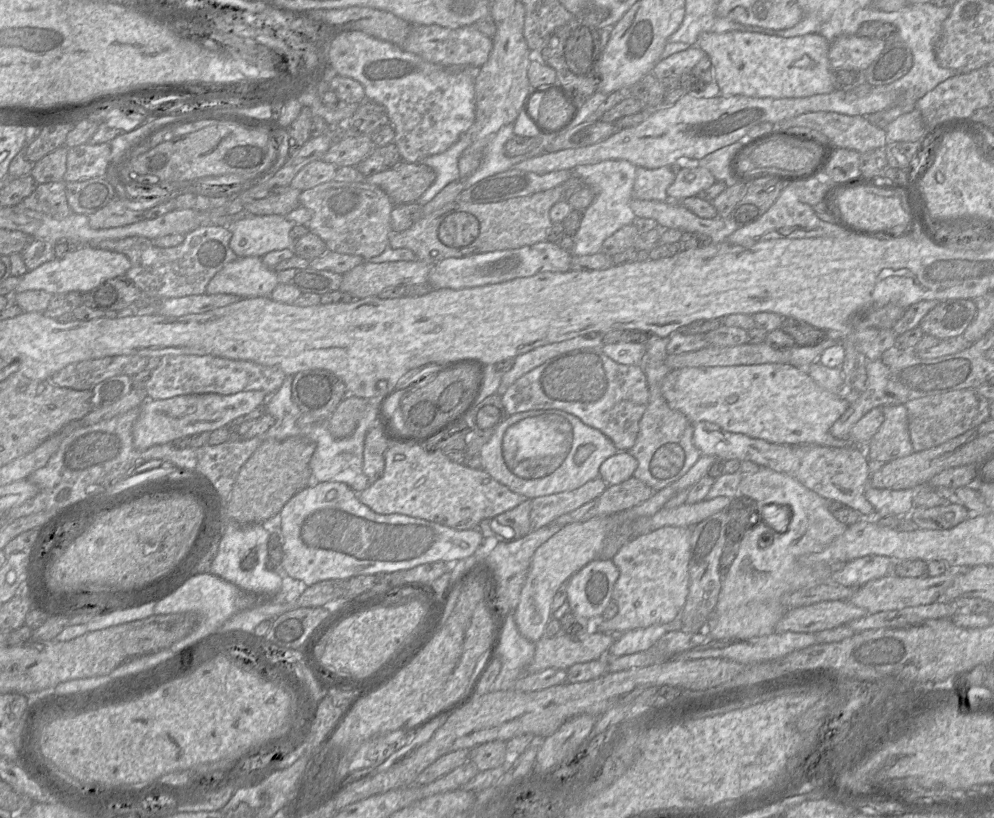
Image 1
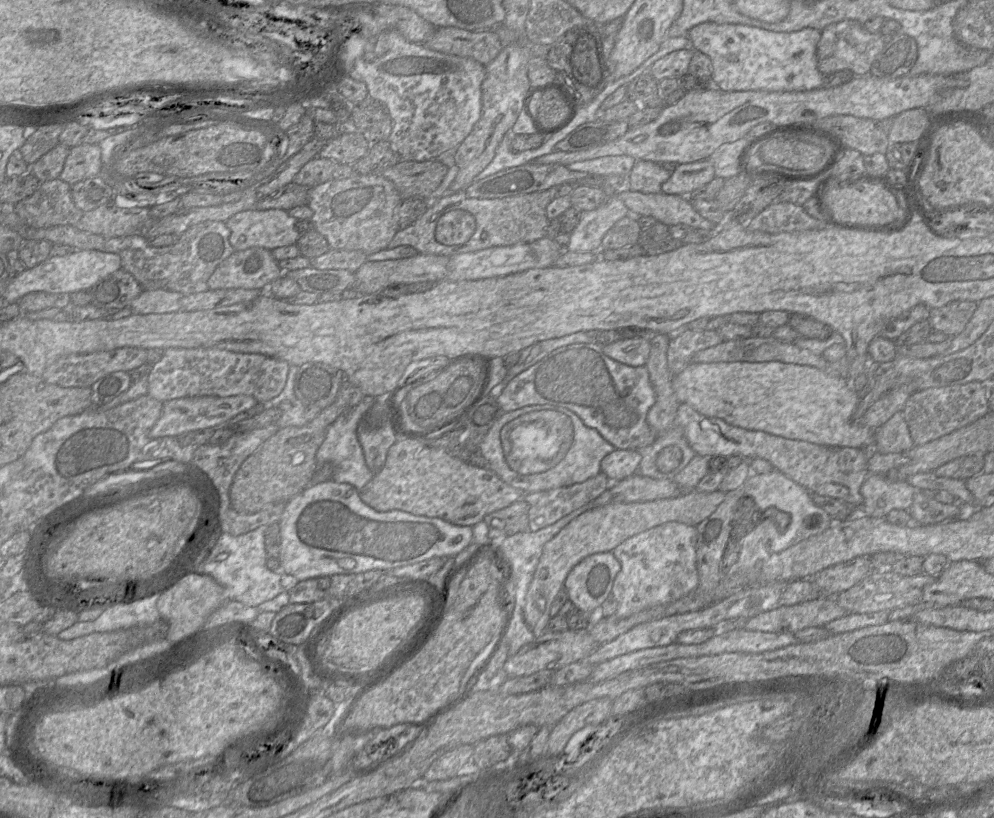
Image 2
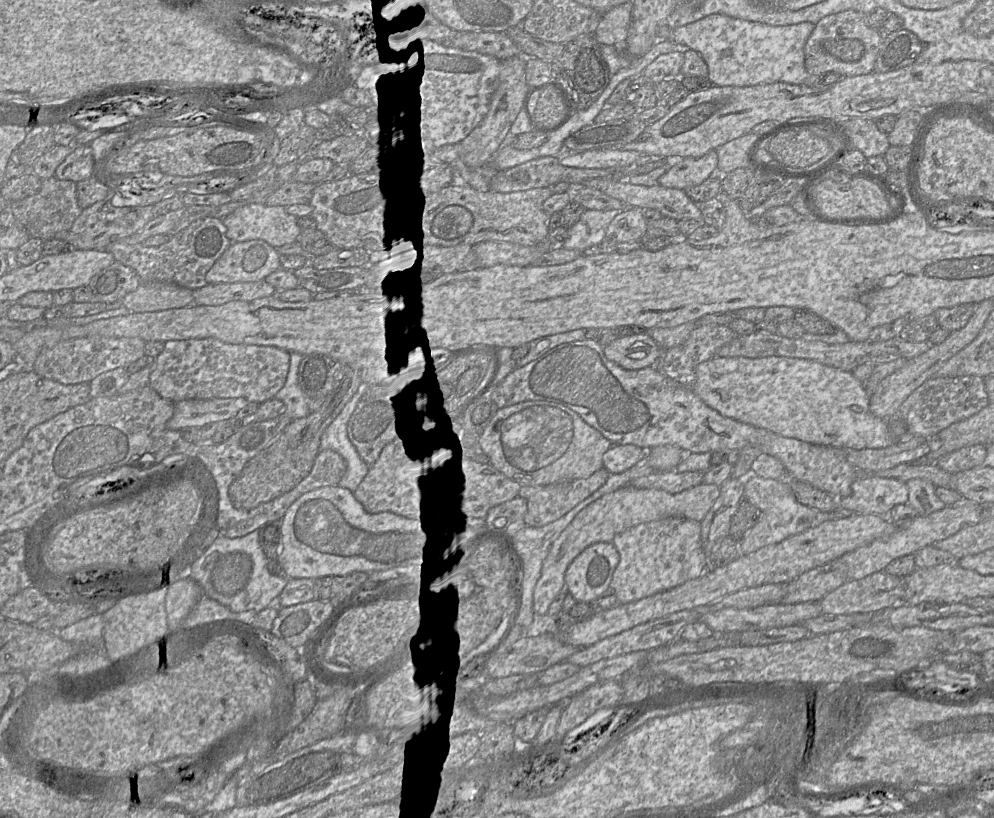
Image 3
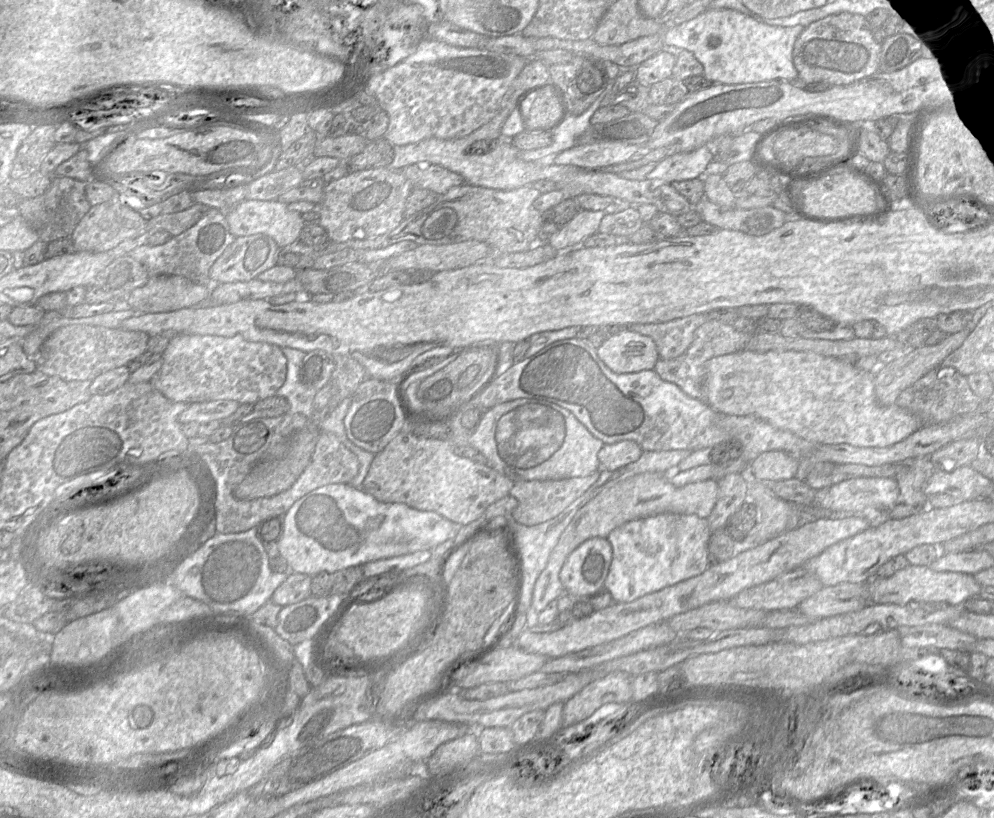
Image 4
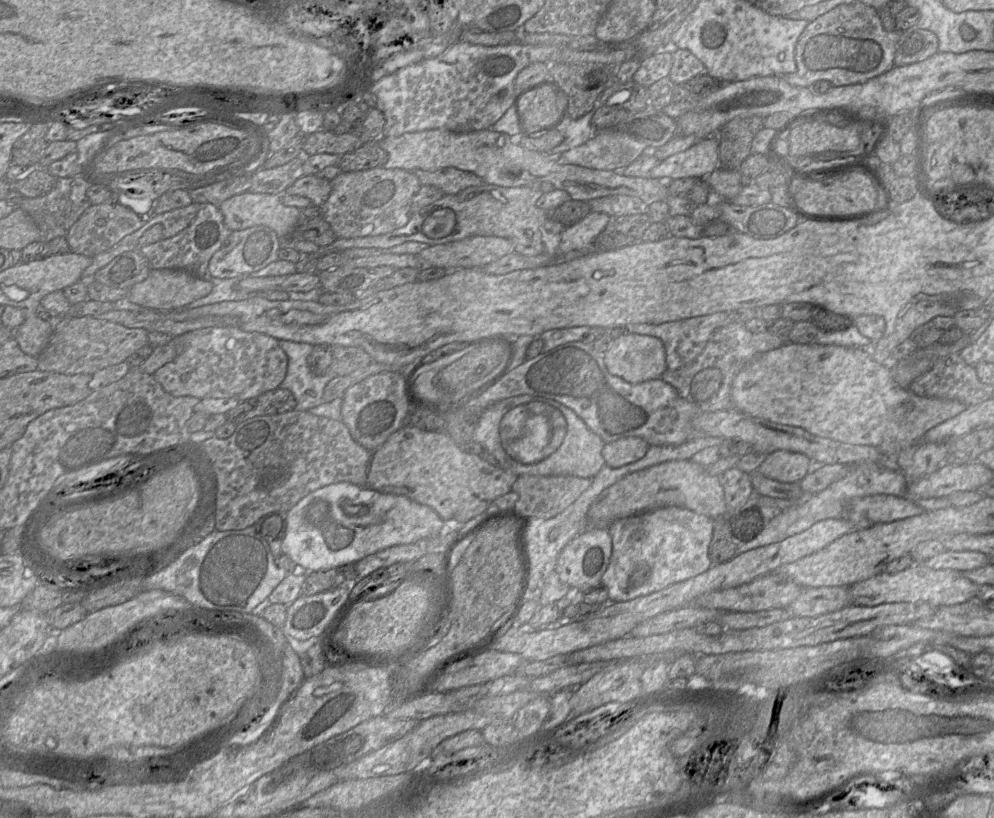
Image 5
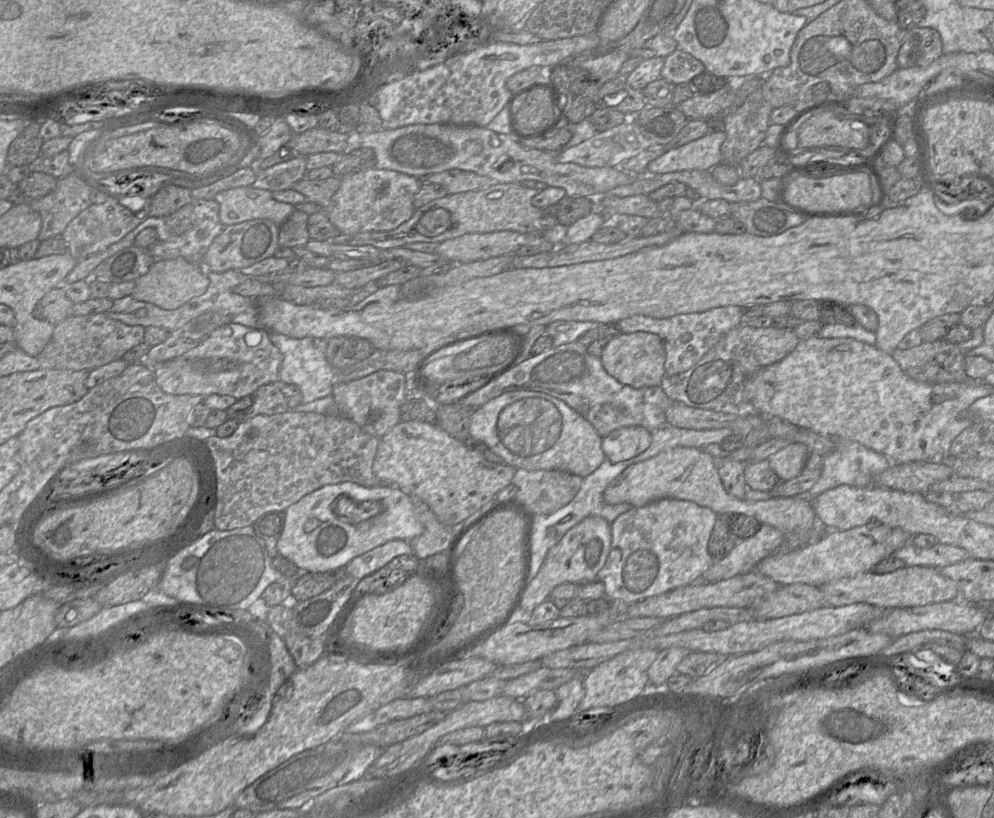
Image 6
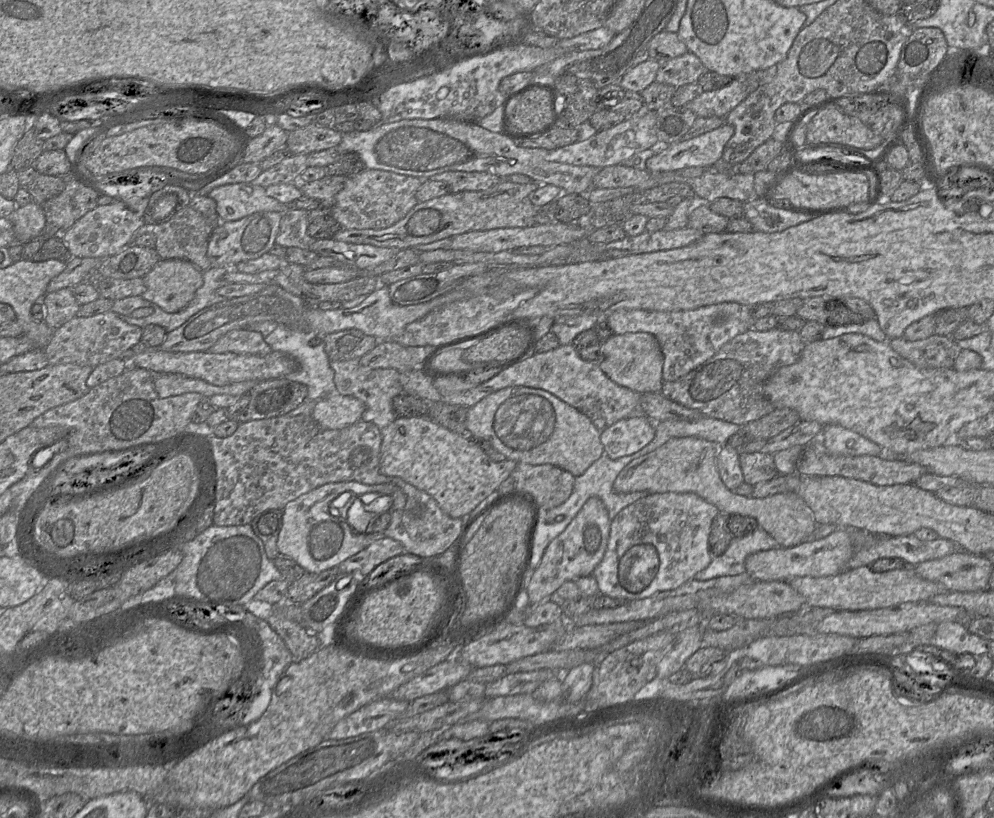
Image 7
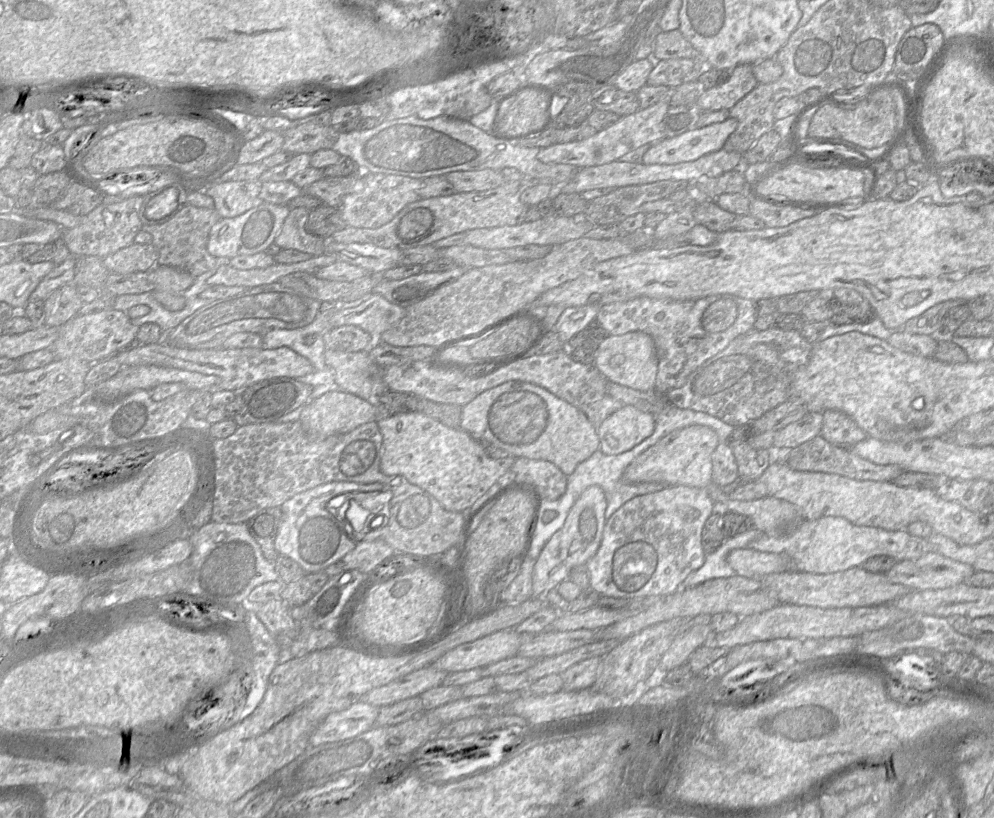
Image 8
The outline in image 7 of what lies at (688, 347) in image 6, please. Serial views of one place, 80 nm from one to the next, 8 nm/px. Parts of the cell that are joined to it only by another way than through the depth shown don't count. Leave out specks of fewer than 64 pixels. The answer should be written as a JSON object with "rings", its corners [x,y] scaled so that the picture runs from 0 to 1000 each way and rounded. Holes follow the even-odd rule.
{"rings":[[[727,369],[697,379],[652,380],[623,378],[610,388],[619,410],[651,406],[663,418],[668,443],[666,463],[680,466],[718,435],[724,425],[743,408],[758,402],[755,375],[739,369]]]}

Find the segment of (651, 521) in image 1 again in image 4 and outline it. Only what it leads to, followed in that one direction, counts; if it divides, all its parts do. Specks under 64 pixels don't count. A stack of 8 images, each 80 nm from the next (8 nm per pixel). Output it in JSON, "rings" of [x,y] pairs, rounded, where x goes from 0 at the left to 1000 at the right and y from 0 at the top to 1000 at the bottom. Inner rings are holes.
{"rings":[[[650,577],[631,584],[606,599],[579,627],[564,653],[553,676],[549,693],[539,709],[535,727],[534,751],[544,748],[552,736],[569,725],[562,705],[564,694],[572,677],[588,661],[598,656],[611,658],[616,648],[630,638],[666,627],[700,630],[708,634],[713,632],[722,610],[721,587],[716,584],[680,595],[672,586],[672,579]]]}

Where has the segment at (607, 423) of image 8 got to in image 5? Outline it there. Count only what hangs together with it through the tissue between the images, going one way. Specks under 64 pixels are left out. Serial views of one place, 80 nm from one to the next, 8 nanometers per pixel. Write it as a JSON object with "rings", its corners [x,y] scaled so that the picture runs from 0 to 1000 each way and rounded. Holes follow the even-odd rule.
{"rings":[[[627,534],[617,540],[609,542],[606,557],[609,567],[622,572],[646,560],[653,544],[643,534]]]}

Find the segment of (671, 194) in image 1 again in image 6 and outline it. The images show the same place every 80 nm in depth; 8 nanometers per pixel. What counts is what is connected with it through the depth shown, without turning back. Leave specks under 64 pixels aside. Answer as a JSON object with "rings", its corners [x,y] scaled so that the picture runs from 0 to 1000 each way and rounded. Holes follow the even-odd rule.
{"rings":[[[727,159],[714,160],[701,171],[675,181],[655,197],[651,210],[668,213],[689,208],[714,209],[725,199],[724,182],[730,167]]]}

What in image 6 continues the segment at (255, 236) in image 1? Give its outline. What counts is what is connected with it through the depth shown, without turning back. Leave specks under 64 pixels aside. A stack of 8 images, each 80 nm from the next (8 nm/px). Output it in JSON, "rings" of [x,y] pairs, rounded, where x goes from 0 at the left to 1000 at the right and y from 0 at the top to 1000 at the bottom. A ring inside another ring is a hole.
{"rings":[[[242,227],[222,233],[215,243],[221,252],[220,265],[224,276],[255,268],[270,268],[283,276],[298,257],[298,252],[295,249],[279,246],[273,233],[254,227]]]}

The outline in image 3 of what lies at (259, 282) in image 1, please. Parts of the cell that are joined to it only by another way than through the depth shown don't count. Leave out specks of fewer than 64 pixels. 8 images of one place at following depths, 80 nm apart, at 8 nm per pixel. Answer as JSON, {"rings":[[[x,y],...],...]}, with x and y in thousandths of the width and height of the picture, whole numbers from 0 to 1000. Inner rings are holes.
{"rings":[[[261,292],[232,296],[207,335],[209,347],[257,345],[284,328],[281,307]]]}

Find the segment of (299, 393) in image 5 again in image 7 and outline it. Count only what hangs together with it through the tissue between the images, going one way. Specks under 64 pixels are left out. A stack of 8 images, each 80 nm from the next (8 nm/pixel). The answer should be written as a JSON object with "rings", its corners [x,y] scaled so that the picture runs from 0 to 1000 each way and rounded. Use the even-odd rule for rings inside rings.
{"rings":[[[280,396],[275,406],[266,412],[267,418],[273,424],[274,429],[290,433],[300,443],[300,451],[290,457],[288,462],[308,471],[310,473],[310,489],[323,489],[339,480],[336,468],[336,454],[327,430],[327,419],[322,419],[317,424],[312,423],[312,416],[317,412],[318,408],[315,405],[285,396]]]}

